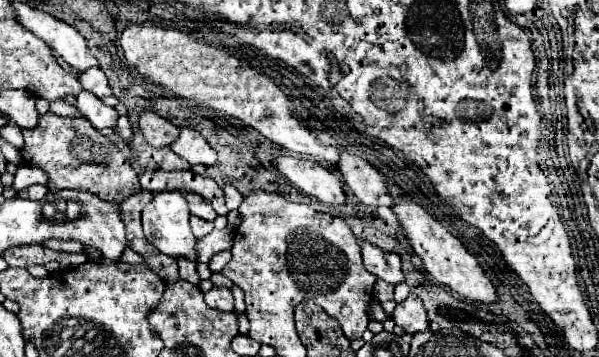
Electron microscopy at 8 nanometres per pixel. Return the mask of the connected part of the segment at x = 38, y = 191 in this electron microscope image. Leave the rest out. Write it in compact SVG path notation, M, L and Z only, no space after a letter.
M31 185L23 191L17 193L19 199L29 199L29 201L41 201L47 195L47 187L45 185Z

